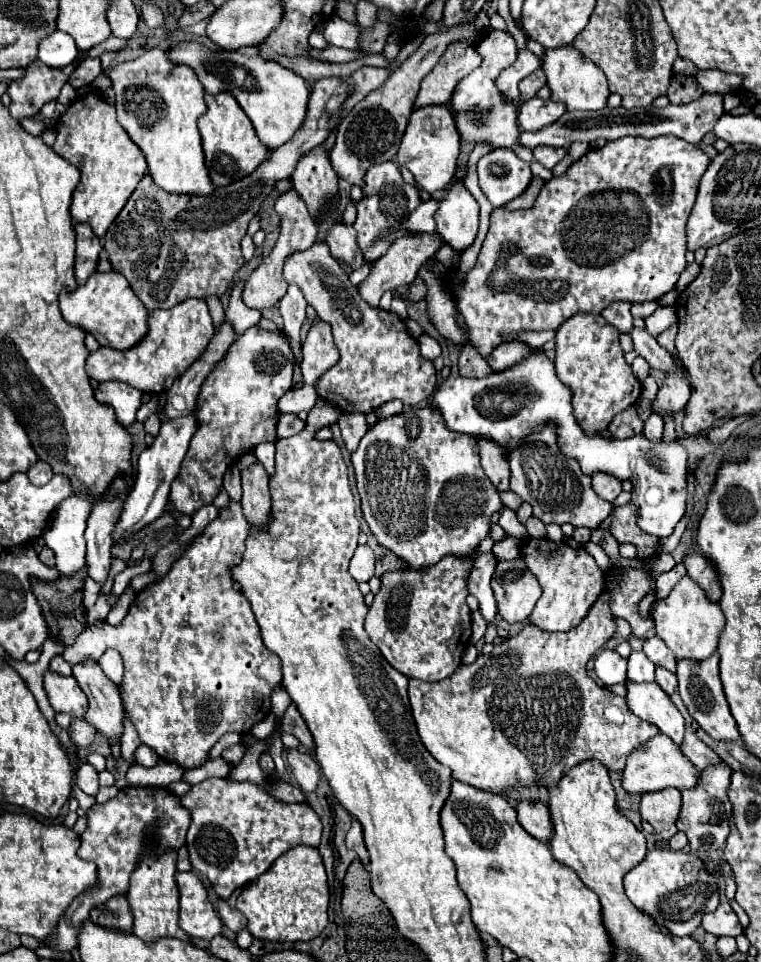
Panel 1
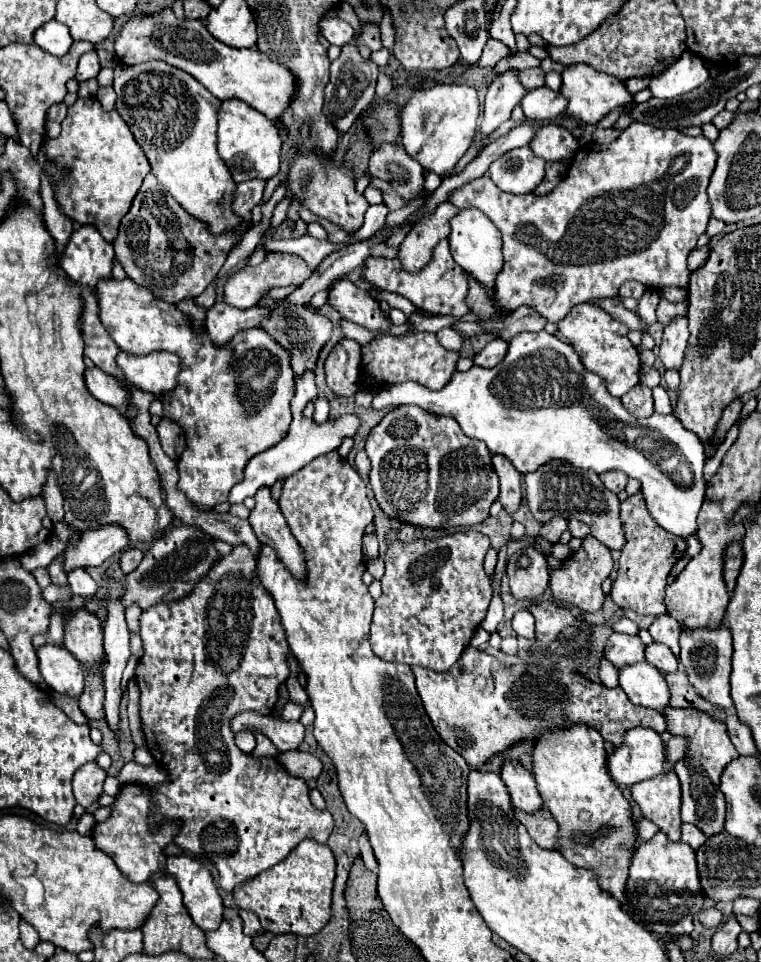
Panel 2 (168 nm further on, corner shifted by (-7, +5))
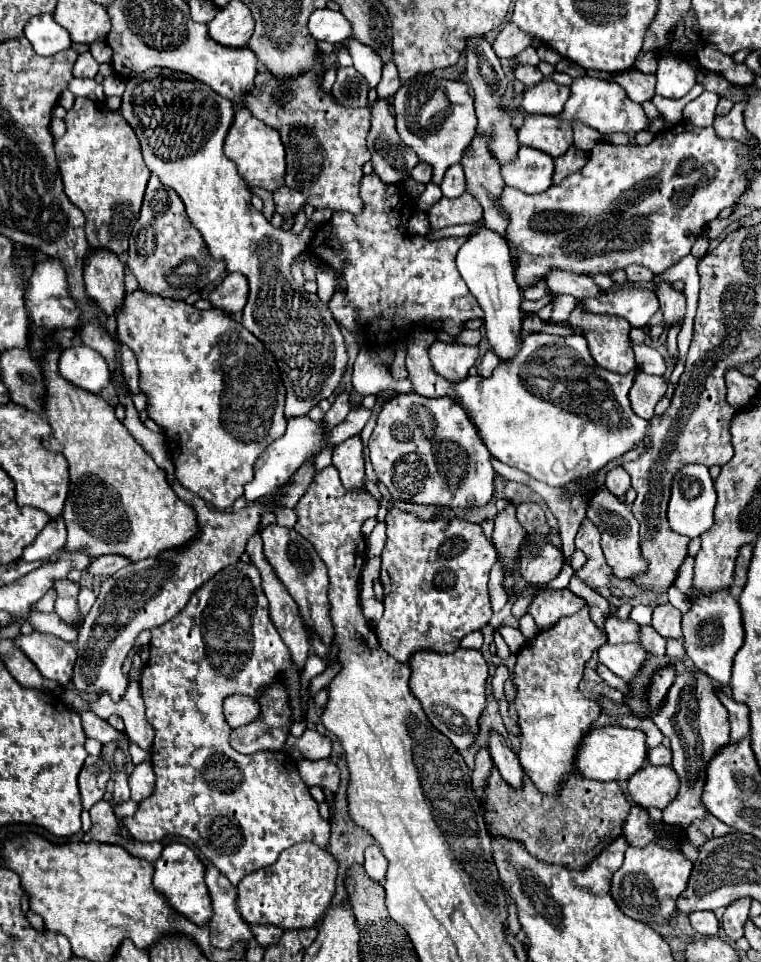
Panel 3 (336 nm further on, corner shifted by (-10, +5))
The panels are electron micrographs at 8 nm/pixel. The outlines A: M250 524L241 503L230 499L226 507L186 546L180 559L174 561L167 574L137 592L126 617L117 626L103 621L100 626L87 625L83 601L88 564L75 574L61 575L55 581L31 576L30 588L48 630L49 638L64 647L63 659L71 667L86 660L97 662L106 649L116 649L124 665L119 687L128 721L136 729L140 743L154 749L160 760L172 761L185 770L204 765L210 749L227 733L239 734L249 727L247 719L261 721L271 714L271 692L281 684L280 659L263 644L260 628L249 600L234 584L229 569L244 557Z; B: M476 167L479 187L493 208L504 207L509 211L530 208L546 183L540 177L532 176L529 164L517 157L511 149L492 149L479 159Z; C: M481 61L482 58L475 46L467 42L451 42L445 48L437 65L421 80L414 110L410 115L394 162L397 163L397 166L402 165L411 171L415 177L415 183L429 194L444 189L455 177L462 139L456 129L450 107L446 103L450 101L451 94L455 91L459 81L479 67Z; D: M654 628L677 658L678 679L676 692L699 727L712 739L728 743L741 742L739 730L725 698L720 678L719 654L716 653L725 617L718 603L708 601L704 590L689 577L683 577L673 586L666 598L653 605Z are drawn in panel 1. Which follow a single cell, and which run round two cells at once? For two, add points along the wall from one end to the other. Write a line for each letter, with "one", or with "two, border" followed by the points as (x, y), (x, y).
A: two, border (87, 625), (75, 642), (71, 646), (64, 648)
B: two, border (532, 176), (527, 186), (515, 198), (512, 198), (503, 206)
C: two, border (445, 104), (428, 104), (414, 109)
D: two, border (715, 653), (703, 660), (678, 660)

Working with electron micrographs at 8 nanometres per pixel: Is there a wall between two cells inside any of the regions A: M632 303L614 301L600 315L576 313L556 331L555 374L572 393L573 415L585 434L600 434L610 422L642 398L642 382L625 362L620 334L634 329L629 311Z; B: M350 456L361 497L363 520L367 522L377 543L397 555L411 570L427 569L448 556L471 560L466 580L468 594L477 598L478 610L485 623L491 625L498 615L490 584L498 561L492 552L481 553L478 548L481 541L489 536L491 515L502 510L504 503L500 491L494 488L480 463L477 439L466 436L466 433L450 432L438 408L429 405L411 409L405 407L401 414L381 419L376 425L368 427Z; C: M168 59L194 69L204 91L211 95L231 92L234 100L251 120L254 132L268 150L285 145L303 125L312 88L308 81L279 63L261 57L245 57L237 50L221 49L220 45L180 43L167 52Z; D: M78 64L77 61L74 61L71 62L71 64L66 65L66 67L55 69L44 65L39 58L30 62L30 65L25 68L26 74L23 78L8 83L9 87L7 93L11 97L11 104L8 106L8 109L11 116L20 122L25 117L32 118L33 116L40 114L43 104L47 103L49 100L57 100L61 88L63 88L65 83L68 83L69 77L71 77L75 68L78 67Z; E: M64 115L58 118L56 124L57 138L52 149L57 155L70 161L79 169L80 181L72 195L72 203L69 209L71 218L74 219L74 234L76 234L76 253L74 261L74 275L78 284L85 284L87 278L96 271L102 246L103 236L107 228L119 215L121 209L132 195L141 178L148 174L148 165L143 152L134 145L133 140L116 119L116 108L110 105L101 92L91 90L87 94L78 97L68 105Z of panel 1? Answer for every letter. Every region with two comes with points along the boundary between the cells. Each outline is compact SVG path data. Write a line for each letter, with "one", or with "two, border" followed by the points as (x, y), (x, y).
A: two, border (600, 315), (611, 324), (620, 333)
B: one
C: one
D: one
E: two, border (75, 223), (77, 221), (86, 223), (102, 238)

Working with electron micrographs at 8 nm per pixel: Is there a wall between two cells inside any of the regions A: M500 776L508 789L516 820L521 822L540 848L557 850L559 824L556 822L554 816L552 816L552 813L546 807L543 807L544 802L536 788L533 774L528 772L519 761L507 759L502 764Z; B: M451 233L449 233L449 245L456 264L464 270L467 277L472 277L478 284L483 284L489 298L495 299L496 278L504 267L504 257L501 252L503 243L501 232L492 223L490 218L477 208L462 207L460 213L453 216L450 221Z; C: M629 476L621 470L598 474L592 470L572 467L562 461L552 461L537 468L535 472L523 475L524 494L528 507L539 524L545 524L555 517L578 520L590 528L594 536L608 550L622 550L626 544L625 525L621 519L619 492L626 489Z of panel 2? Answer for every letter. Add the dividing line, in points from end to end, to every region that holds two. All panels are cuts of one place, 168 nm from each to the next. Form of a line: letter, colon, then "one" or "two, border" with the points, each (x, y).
A: two, border (542, 807), (534, 811), (523, 811), (519, 808), (513, 808)
B: one
C: two, border (599, 474), (598, 477), (603, 485), (616, 495)

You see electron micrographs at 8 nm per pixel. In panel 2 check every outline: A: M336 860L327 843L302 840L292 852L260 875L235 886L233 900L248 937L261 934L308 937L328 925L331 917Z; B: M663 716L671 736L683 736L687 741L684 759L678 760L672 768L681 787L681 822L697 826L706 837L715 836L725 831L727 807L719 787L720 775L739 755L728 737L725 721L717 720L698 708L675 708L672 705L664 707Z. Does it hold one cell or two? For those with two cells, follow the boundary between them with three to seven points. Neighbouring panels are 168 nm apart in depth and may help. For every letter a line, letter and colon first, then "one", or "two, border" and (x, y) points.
A: two, border (239, 909), (250, 910), (258, 918), (262, 929), (266, 933)
B: one

